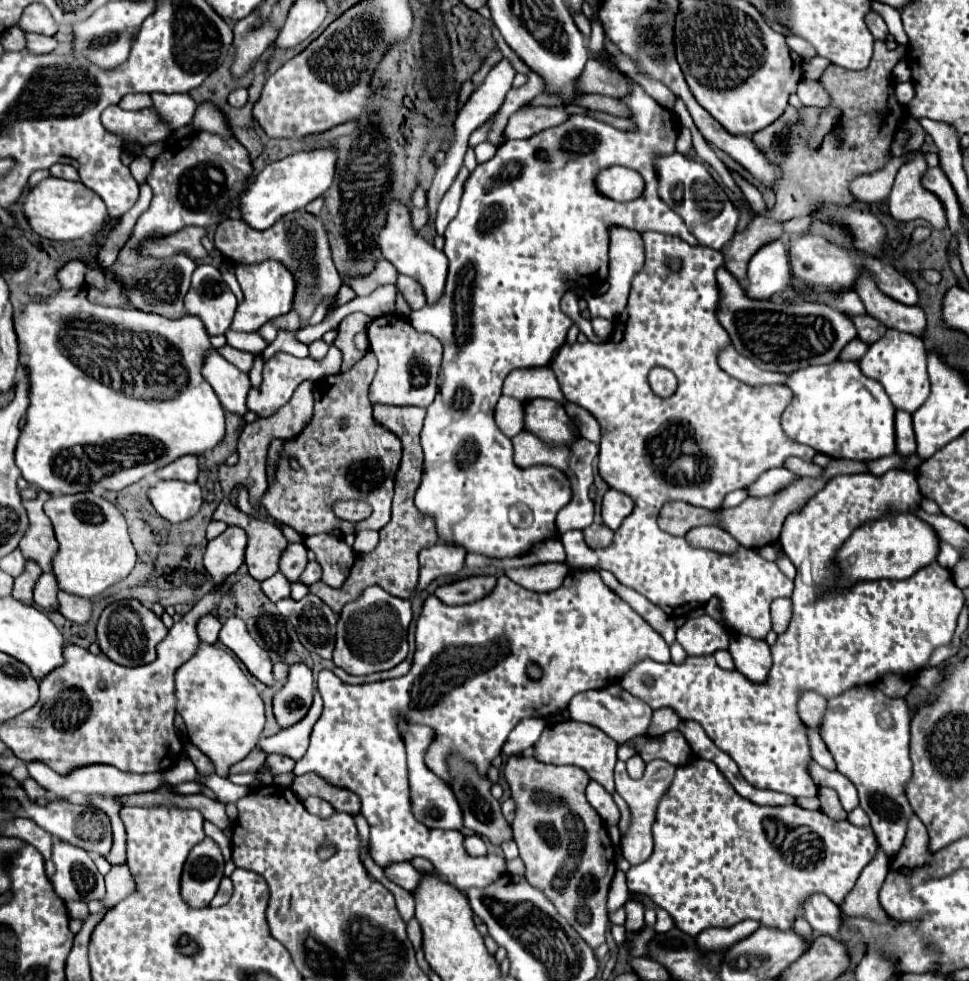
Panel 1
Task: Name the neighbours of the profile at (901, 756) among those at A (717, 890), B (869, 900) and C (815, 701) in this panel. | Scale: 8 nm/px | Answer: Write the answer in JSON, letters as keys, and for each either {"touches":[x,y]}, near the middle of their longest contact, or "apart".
{"A":{"touches":[875,835]},"B":{"touches":[884,853]},"C":{"touches":[823,714]}}

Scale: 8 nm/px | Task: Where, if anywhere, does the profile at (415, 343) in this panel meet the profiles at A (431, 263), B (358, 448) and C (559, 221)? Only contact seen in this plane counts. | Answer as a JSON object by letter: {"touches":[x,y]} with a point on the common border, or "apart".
{"A":"apart","B":{"touches":[373,376]},"C":{"touches":[441,354]}}

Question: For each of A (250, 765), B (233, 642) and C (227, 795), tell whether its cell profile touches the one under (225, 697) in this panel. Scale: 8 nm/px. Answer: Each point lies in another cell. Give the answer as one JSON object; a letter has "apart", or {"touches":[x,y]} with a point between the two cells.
{"A":{"touches":[242,759]},"B":{"touches":[231,653]},"C":{"touches":[220,775]}}

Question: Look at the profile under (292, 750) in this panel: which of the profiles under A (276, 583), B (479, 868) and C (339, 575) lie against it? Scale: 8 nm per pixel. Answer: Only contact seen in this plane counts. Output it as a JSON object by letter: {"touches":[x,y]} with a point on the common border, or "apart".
{"A":"apart","B":{"touches":[314,724]},"C":"apart"}

